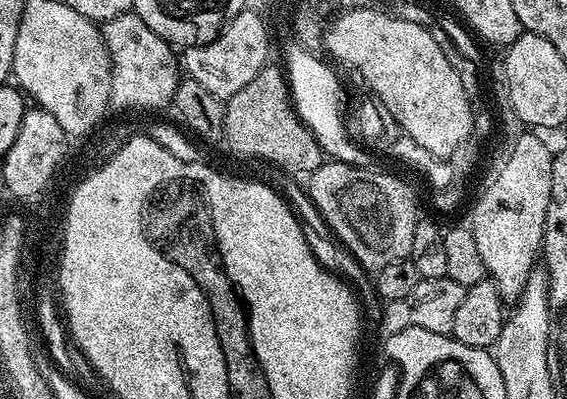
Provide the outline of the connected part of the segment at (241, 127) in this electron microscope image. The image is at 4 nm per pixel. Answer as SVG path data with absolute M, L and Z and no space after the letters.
M268 65L241 89L241 93L233 93L231 99L226 100L223 108L225 125L223 139L232 147L230 150L236 156L251 159L264 159L272 163L280 172L310 173L325 161L325 154L321 145L315 140L314 133L299 119L292 103L288 78L282 66Z

